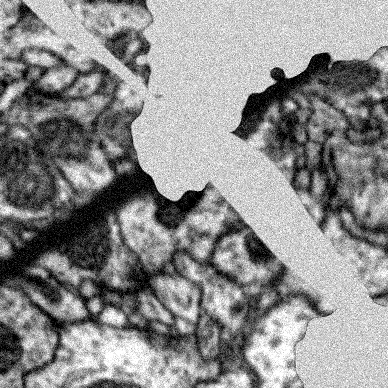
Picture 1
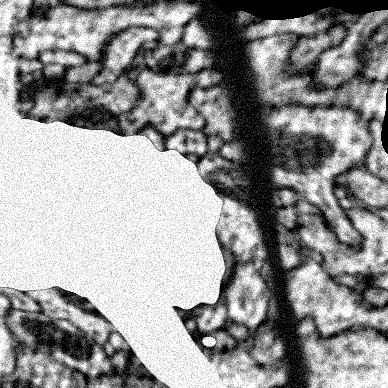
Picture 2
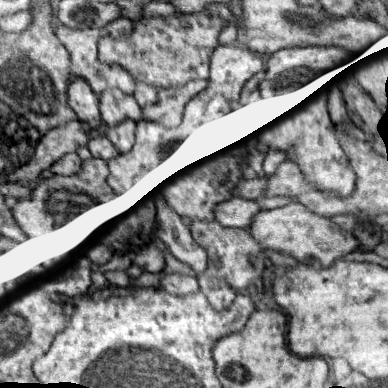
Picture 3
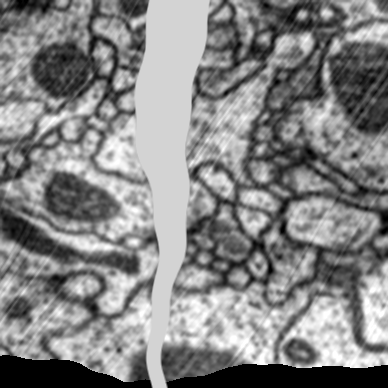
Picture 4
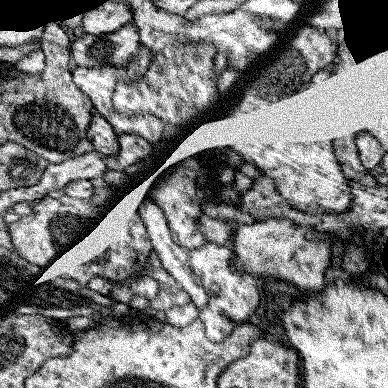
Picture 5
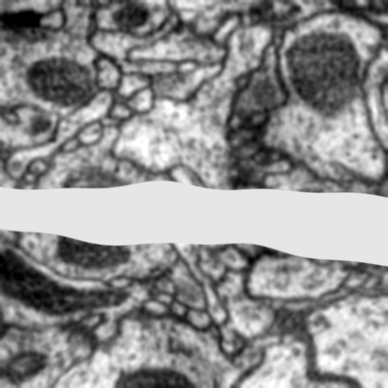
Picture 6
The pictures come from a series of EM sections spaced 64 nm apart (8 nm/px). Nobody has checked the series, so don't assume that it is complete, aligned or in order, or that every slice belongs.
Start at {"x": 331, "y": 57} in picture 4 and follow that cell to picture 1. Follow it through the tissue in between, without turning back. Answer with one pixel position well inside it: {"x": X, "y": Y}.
{"x": 350, "y": 74}

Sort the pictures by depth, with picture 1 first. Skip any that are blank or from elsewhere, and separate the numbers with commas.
1, 2, 3, 5, 6, 4

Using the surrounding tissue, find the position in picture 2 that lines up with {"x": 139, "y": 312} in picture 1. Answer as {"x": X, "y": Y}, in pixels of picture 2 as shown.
{"x": 199, "y": 325}

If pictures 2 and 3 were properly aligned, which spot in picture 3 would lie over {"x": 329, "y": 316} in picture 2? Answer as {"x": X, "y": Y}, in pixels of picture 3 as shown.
{"x": 329, "y": 251}

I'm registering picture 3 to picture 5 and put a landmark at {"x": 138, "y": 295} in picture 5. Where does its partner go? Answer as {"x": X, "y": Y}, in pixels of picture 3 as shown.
{"x": 136, "y": 264}

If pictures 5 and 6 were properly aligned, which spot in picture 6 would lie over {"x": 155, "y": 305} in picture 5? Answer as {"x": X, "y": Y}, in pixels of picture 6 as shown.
{"x": 175, "y": 303}

